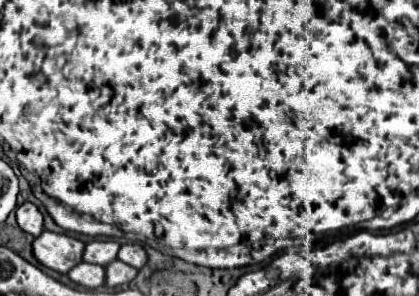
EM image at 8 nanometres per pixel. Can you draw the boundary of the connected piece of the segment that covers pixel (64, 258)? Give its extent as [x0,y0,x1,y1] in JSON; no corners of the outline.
[32,230,84,274]

